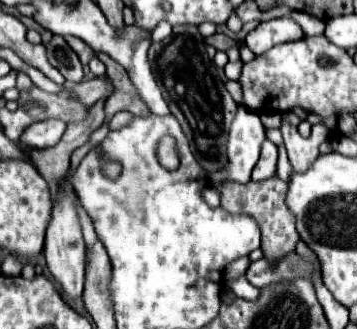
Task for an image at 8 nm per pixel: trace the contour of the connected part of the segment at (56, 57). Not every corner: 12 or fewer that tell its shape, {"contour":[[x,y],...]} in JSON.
{"contour":[[63,37],[45,45],[49,63],[67,81],[79,83],[83,67]]}

